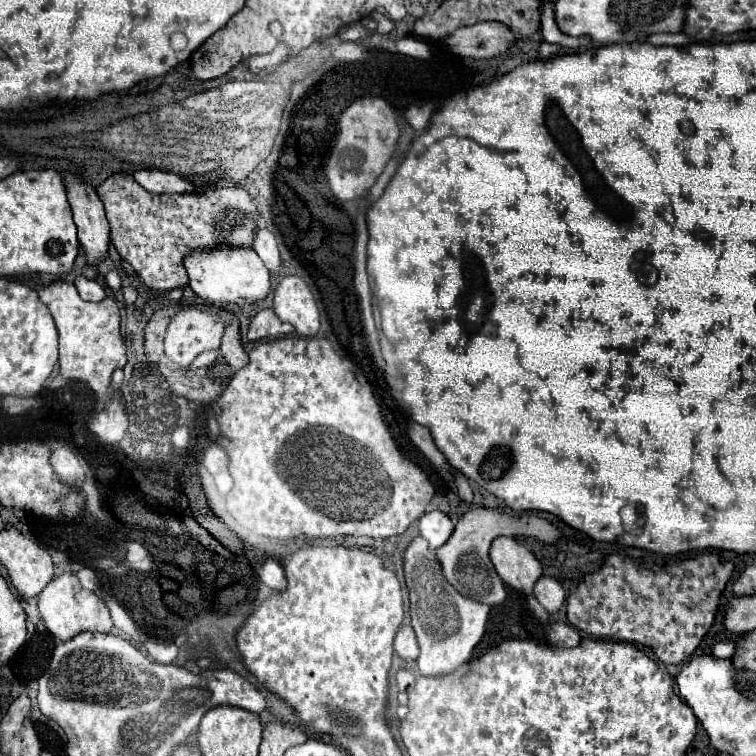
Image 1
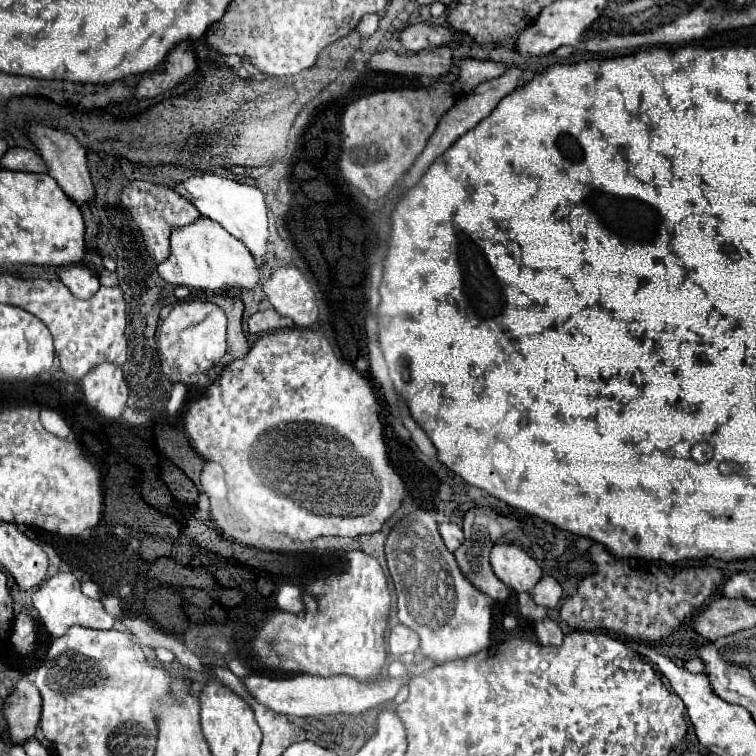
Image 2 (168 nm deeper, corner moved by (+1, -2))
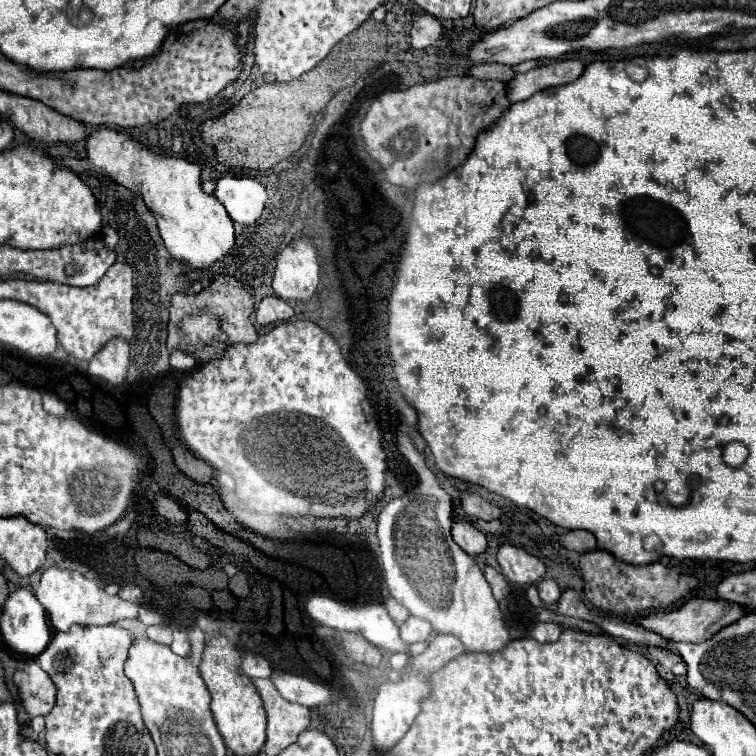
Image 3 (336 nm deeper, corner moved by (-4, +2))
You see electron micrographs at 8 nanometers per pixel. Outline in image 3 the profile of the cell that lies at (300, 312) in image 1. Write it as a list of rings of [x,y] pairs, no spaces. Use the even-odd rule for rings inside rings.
[[[294,239],[276,259],[272,287],[282,299],[308,301],[320,279],[316,249],[308,239]]]

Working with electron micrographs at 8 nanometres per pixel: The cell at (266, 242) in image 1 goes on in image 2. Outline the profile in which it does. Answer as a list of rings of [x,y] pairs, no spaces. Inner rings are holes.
[[[199,175],[199,177],[189,177],[185,181],[175,183],[171,191],[175,191],[177,195],[193,203],[205,217],[221,223],[229,233],[233,233],[239,241],[243,241],[243,245],[251,251],[253,257],[267,255],[267,239],[269,239],[267,205],[265,205],[263,193],[257,187],[241,185],[217,175]]]

